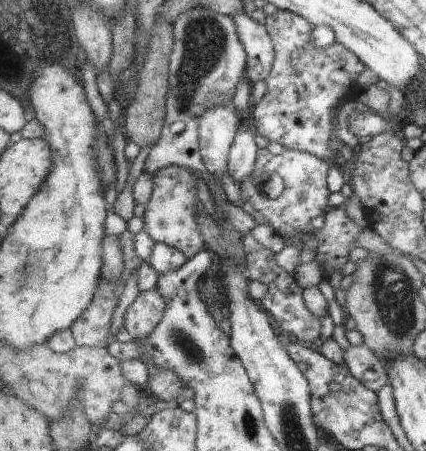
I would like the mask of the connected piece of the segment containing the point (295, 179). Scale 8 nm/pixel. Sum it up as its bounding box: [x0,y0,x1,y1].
[239,149,330,240]

